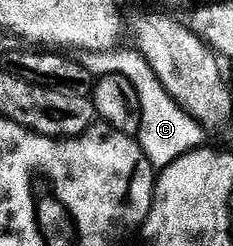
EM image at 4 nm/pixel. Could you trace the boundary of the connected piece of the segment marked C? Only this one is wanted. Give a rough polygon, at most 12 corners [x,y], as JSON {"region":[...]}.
{"region":[[144,55],[102,60],[134,84],[140,153],[155,168],[205,145],[205,127],[162,86]]}

